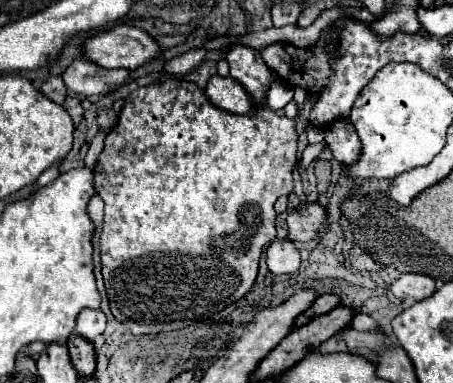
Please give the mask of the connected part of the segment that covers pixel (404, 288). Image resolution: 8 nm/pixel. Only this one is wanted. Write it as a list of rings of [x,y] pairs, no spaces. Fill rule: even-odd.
[[[402,274],[396,282],[390,284],[390,290],[396,298],[412,298],[412,300],[422,300],[434,294],[436,286],[430,276],[424,274]]]

